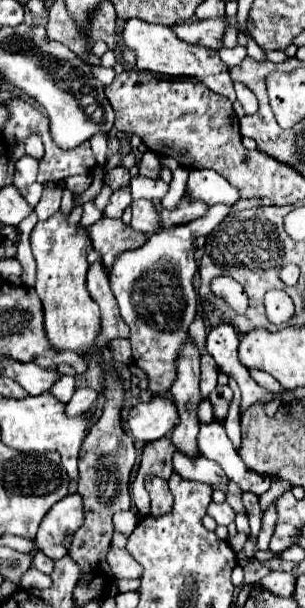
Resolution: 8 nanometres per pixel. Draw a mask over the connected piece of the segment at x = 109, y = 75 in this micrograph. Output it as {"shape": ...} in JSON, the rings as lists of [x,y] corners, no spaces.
{"shape":[[[93,66],[93,67],[91,67],[91,69],[92,69],[93,75],[97,79],[100,80],[100,82],[103,84],[103,86],[109,85],[116,76],[113,68],[106,68],[103,66]]]}

